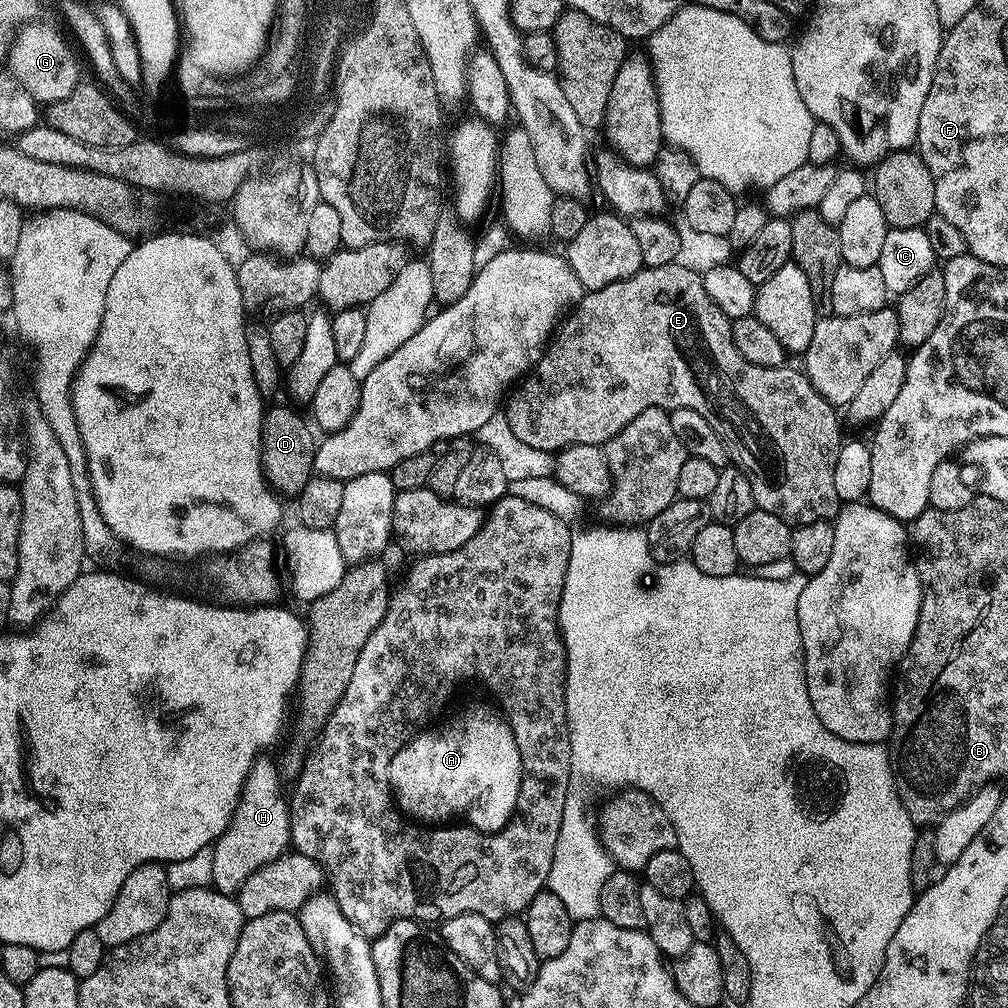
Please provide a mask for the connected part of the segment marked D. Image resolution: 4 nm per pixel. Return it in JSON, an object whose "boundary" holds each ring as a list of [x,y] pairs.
{"boundary":[[[269,407],[264,413],[262,422],[264,477],[267,478],[273,489],[285,497],[287,497],[286,495],[291,498],[298,497],[303,488],[314,478],[316,472],[318,436],[313,425],[307,419],[305,420],[292,408]]]}

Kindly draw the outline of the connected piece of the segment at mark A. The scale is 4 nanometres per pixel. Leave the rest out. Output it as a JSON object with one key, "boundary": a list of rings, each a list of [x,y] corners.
{"boundary":[[[472,704],[454,713],[445,724],[417,732],[396,751],[388,767],[388,785],[392,788],[397,809],[405,817],[428,826],[440,826],[455,821],[452,820],[455,816],[461,816],[464,819],[461,821],[467,827],[476,828],[485,834],[500,832],[507,824],[513,823],[520,803],[524,767],[511,726],[493,708],[488,704]]]}

